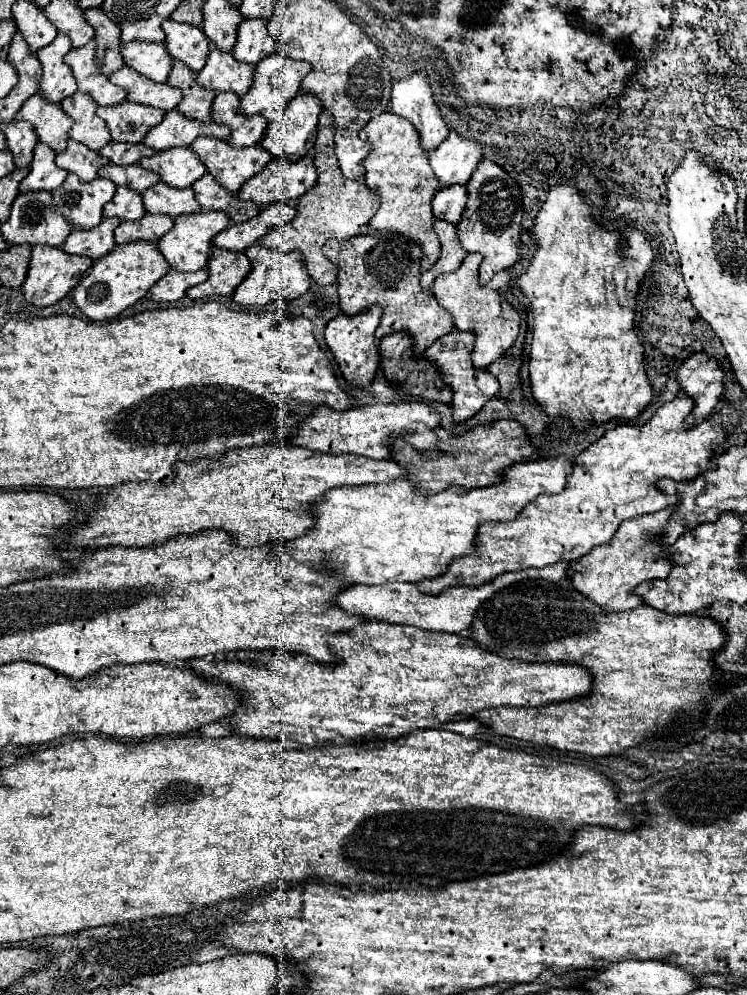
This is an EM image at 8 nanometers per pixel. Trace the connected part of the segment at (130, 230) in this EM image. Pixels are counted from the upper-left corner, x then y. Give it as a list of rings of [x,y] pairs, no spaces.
[[[143,215],[141,221],[121,221],[115,229],[115,243],[125,245],[133,241],[149,241],[155,243],[161,235],[169,233],[173,227],[171,217],[161,215]]]

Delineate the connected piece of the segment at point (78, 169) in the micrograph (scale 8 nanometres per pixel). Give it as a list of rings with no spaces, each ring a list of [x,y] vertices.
[[[69,139],[67,149],[55,157],[55,165],[69,173],[75,173],[83,183],[87,183],[97,177],[97,169],[101,167],[101,157],[99,153],[87,149],[85,145]]]

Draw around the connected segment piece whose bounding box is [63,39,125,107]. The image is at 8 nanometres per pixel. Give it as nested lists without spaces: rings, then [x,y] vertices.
[[[93,39],[89,45],[81,49],[71,49],[63,61],[73,69],[73,77],[81,93],[93,97],[93,101],[101,107],[111,107],[125,101],[125,89],[117,89],[105,75],[97,73],[97,65],[93,65]]]

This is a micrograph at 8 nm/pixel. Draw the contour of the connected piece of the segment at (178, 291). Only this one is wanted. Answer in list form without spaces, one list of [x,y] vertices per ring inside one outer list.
[[[169,271],[161,281],[151,287],[151,299],[157,303],[173,303],[185,297],[185,291],[197,283],[207,279],[207,271],[193,271],[193,273],[177,273]]]

